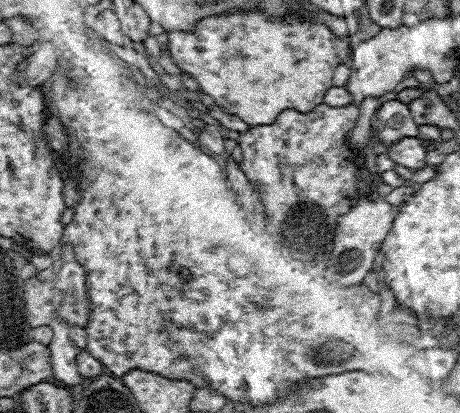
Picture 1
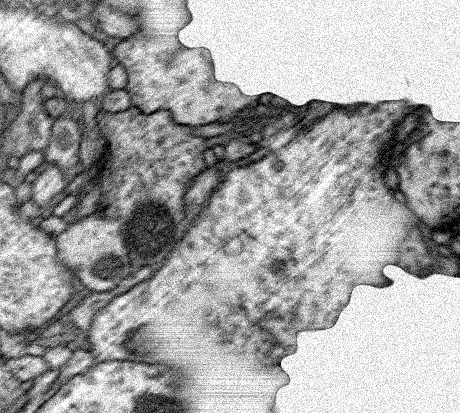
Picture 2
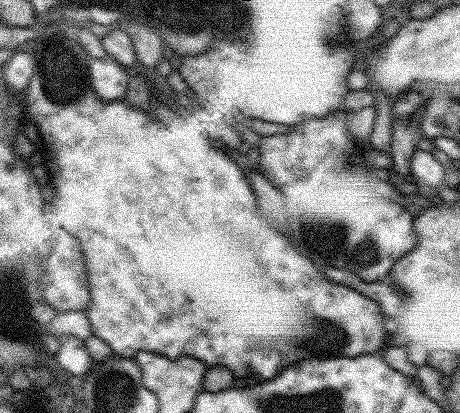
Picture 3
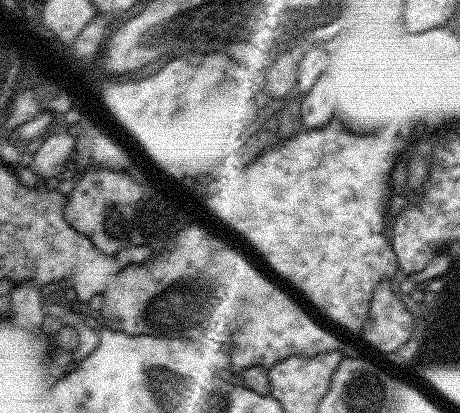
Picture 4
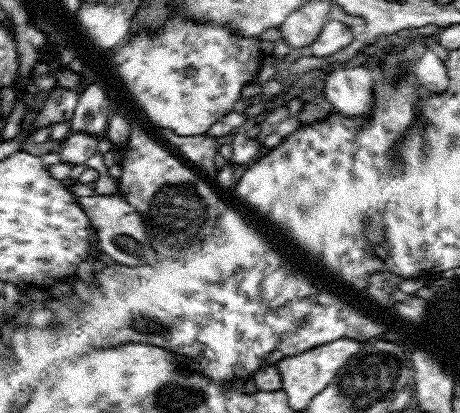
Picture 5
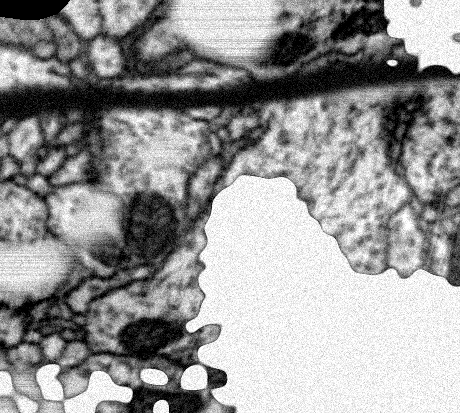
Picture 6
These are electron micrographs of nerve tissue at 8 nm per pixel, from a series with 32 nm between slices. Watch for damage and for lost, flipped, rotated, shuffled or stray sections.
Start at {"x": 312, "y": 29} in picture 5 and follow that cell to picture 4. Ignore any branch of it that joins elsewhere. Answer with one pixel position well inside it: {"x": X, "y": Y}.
{"x": 281, "y": 78}

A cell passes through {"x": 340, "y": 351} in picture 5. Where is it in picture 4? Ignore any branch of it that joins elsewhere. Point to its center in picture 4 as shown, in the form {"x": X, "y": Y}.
{"x": 297, "y": 385}

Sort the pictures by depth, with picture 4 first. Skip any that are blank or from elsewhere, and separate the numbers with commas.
4, 3, 6, 2, 1, 5

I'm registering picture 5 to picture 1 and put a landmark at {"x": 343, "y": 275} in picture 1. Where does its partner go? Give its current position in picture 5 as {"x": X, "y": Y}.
{"x": 133, "y": 256}

